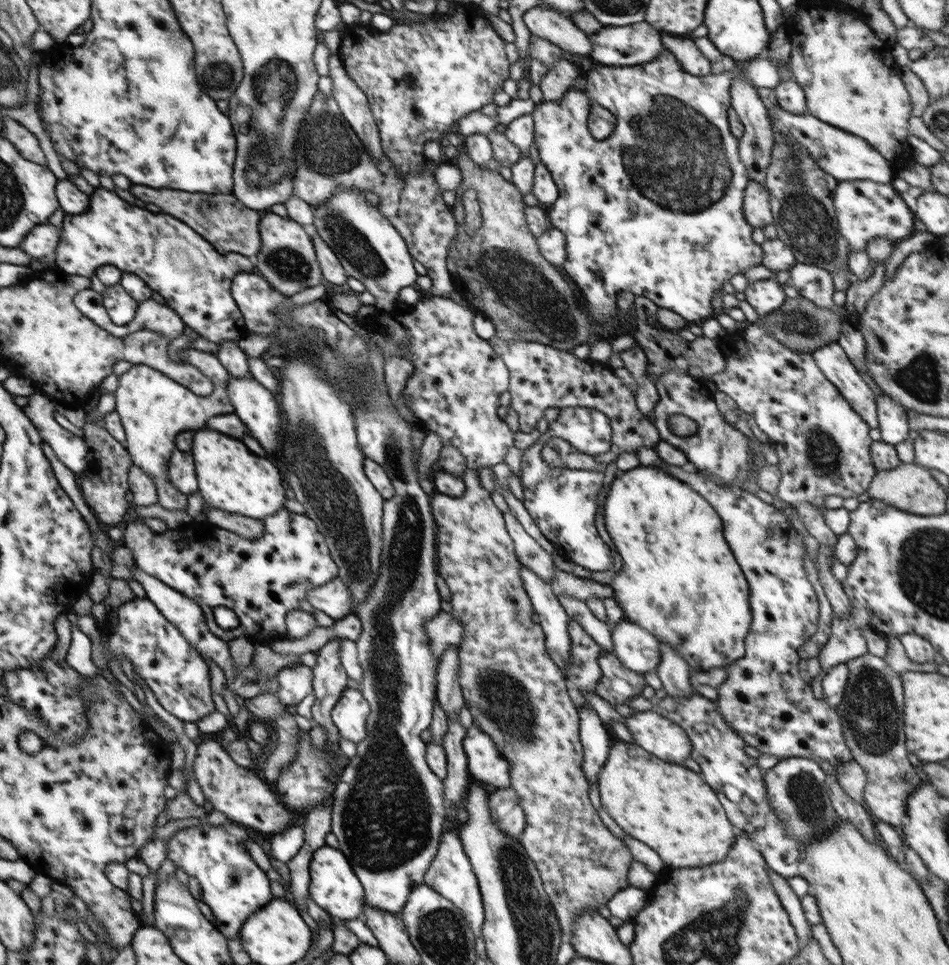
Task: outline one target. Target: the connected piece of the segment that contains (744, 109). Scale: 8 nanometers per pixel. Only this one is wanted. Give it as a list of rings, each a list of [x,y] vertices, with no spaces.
[[[735,76],[733,86],[730,87],[731,106],[738,113],[744,130],[742,138],[739,138],[738,153],[741,161],[746,167],[746,174],[749,180],[755,180],[765,184],[767,166],[769,165],[772,150],[775,144],[775,137],[771,127],[769,110],[758,96],[757,87],[750,84],[745,78]]]

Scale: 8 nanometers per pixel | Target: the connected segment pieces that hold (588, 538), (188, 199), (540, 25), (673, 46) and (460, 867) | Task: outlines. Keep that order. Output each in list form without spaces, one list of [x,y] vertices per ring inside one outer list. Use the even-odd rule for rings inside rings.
[[[546,431],[533,444],[521,460],[523,504],[540,532],[552,542],[557,554],[575,562],[589,571],[608,570],[614,564],[610,547],[604,543],[596,529],[597,498],[602,490],[605,470],[580,470],[566,467],[550,467],[540,457],[545,442],[552,438]]]
[[[133,184],[127,193],[131,198],[138,198],[144,202],[152,202],[161,212],[170,214],[181,220],[184,224],[201,234],[218,251],[237,252],[244,256],[254,258],[261,247],[259,224],[260,212],[244,206],[232,193],[230,194],[204,194],[202,192],[186,192],[185,190],[168,190],[168,188],[146,188]]]
[[[534,7],[526,10],[523,20],[534,36],[548,40],[563,51],[582,56],[591,56],[592,45],[584,31],[578,29],[570,17]]]
[[[662,32],[663,46],[675,56],[682,68],[694,76],[710,75],[710,61],[696,47],[692,38],[681,38],[680,36],[664,36]]]
[[[457,825],[454,828],[445,828],[444,832],[442,832],[436,856],[434,856],[428,872],[424,875],[424,883],[428,887],[432,887],[434,891],[444,896],[444,898],[450,900],[450,903],[454,903],[462,911],[476,938],[483,936],[484,904],[476,875],[472,871],[469,859],[464,853]]]

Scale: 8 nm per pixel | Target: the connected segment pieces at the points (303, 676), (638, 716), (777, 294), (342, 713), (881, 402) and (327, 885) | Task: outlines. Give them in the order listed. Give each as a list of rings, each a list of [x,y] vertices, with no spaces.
[[[298,664],[293,668],[288,666],[276,675],[279,684],[276,694],[285,707],[298,705],[313,691],[313,670],[306,665]]]
[[[644,710],[642,712],[637,711],[632,716],[626,716],[626,723],[624,724],[632,734],[634,743],[639,744],[640,747],[657,756],[660,760],[684,764],[684,760],[691,758],[691,752],[693,751],[691,740],[687,732],[673,720],[667,719],[654,711]]]
[[[776,276],[748,284],[745,300],[756,310],[759,316],[766,316],[778,310],[785,301],[784,289]]]
[[[345,688],[332,709],[331,719],[341,738],[357,745],[366,738],[366,721],[370,711],[370,705],[361,691]]]
[[[882,391],[875,397],[875,402],[881,440],[895,446],[908,437],[908,432],[911,431],[908,427],[906,409],[900,402]]]
[[[322,846],[314,852],[314,858],[310,862],[310,898],[320,908],[326,908],[330,917],[342,920],[358,918],[360,909],[365,905],[365,891],[354,870],[350,868],[350,862],[346,856],[342,856],[340,850]]]

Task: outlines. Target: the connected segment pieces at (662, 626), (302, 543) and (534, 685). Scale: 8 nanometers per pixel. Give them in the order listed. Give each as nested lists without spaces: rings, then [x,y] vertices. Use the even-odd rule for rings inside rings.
[[[644,465],[627,470],[617,474],[610,486],[608,497],[604,505],[605,509],[605,527],[608,534],[612,536],[618,552],[624,558],[624,568],[619,572],[610,585],[614,590],[614,598],[619,602],[622,610],[625,612],[624,620],[638,624],[641,628],[652,633],[658,640],[666,641],[673,646],[686,659],[692,671],[700,672],[710,670],[711,668],[725,668],[735,660],[745,655],[745,638],[750,630],[752,623],[752,611],[750,610],[750,587],[745,574],[740,570],[728,542],[724,540],[722,534],[722,520],[716,514],[716,510],[694,490],[690,490],[684,482],[664,474],[660,467],[645,467]]]
[[[288,507],[279,510],[278,514],[267,516],[264,521],[265,533],[256,540],[242,538],[230,530],[219,528],[216,534],[201,537],[189,536],[188,532],[180,532],[180,528],[168,529],[166,532],[154,532],[144,521],[139,519],[121,527],[123,546],[128,548],[135,564],[146,574],[154,576],[195,600],[204,613],[208,630],[222,640],[247,636],[256,644],[267,644],[270,640],[287,635],[285,616],[289,610],[299,608],[299,600],[307,598],[313,588],[322,586],[339,576],[338,566],[329,553],[325,536],[318,530],[318,525],[304,512],[288,512]],[[226,606],[233,610],[240,624],[233,630],[222,630],[214,618],[214,608]]]
[[[467,468],[461,479],[464,495],[452,497],[434,492],[431,497],[437,529],[437,574],[450,589],[453,616],[464,625],[459,644],[459,683],[473,722],[494,741],[510,765],[510,784],[526,816],[520,843],[537,867],[564,940],[569,940],[576,917],[584,911],[606,906],[617,893],[629,888],[628,872],[634,858],[625,842],[612,835],[601,822],[590,803],[590,784],[582,770],[579,710],[570,698],[561,670],[547,655],[543,629],[532,622],[535,610],[521,577],[521,562],[506,531],[503,512],[494,505],[491,494],[482,487],[481,478],[474,470]]]

